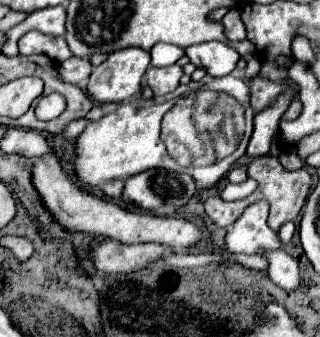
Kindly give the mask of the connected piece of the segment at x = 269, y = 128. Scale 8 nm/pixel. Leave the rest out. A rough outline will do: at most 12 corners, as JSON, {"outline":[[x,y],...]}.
{"outline":[[292,90],[271,108],[255,114],[249,156],[269,152],[279,118],[290,105]]}

